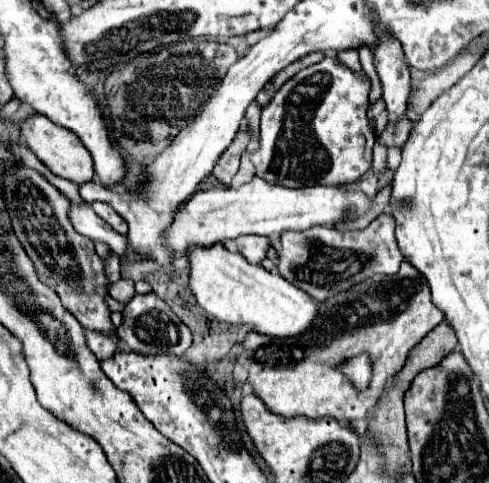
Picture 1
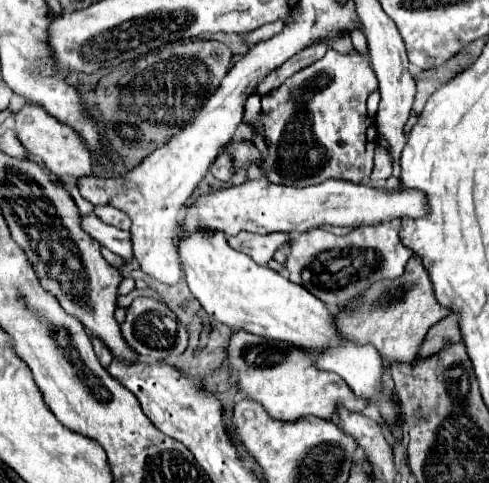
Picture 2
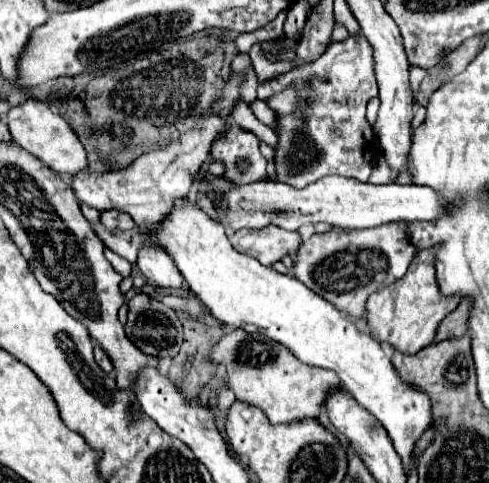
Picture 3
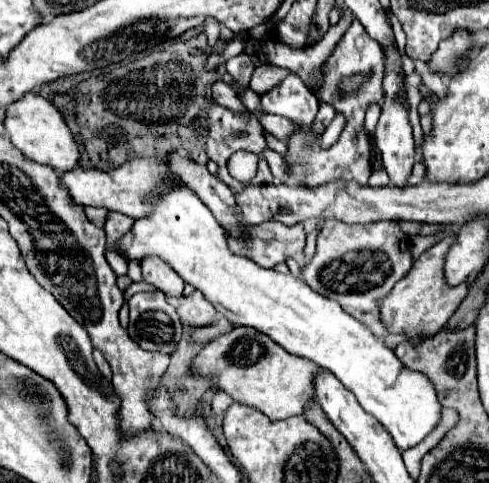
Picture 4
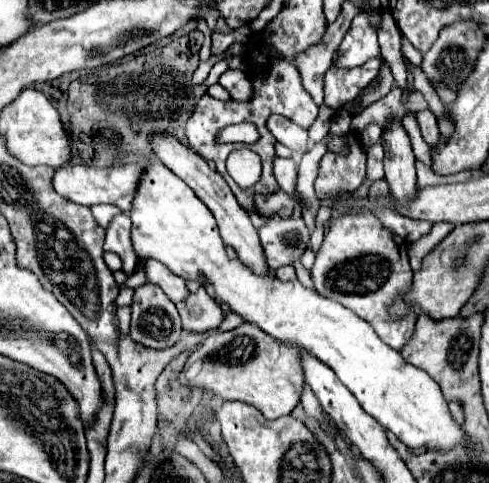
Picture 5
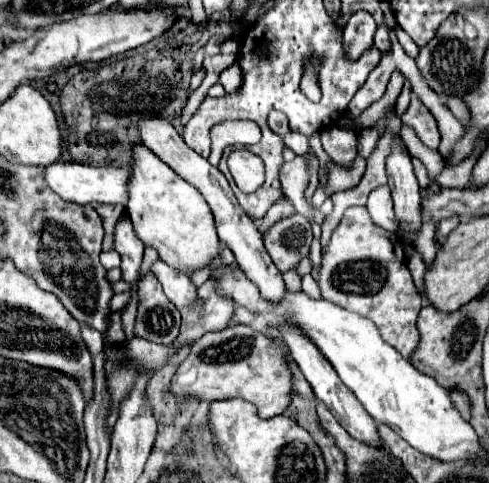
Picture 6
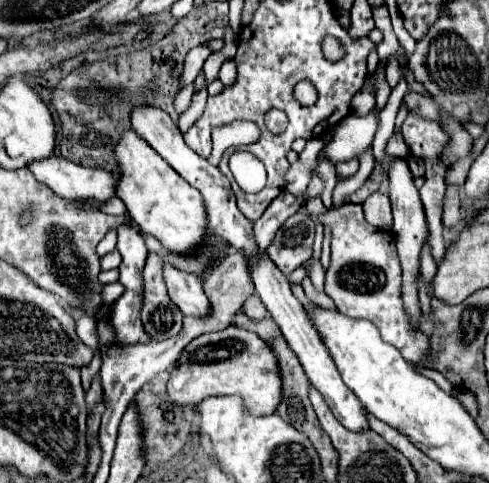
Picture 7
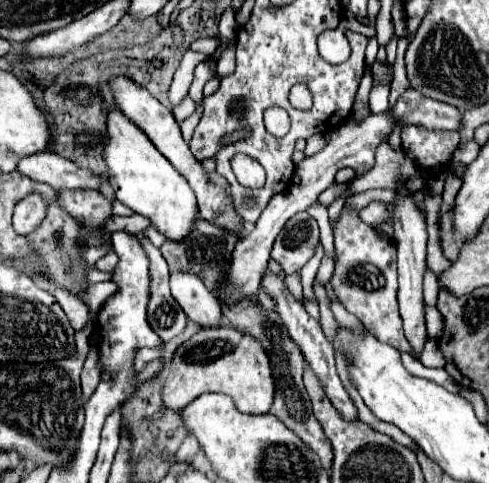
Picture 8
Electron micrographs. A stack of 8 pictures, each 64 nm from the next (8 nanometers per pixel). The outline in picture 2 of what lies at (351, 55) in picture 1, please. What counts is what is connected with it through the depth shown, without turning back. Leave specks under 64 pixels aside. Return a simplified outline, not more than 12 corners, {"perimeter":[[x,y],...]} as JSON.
{"perimeter":[[348,34],[334,40],[331,46],[341,54],[354,52]]}

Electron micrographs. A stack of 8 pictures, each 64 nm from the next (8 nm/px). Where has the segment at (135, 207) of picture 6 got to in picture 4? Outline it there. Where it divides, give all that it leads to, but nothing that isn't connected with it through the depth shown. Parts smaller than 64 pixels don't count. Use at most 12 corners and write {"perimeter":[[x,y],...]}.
{"perimeter":[[186,188],[116,250],[160,256],[234,326],[330,370],[394,438],[432,382],[302,278],[230,252]]}

